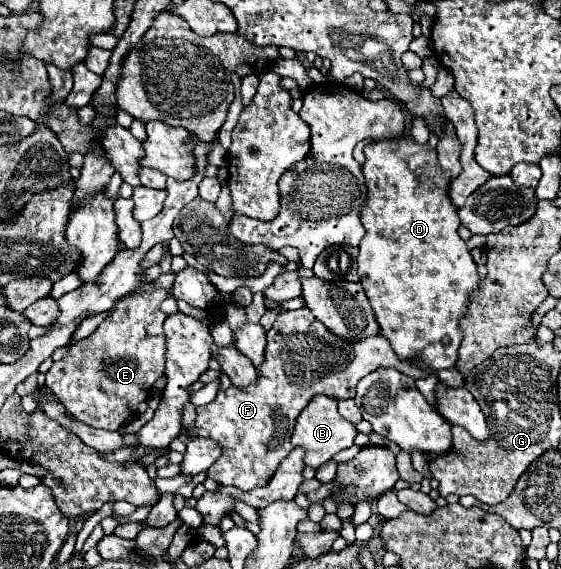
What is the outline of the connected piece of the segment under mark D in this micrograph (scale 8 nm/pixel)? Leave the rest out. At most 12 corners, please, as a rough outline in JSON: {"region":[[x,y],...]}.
{"region":[[365,146],[359,282],[397,358],[459,358],[475,262],[449,178]]}

